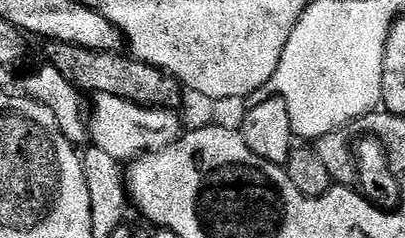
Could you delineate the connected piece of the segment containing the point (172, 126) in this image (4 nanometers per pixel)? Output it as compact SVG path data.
M107 93L93 94L94 110L88 113L88 137L92 145L110 155L119 163L129 163L145 153L168 147L178 140L184 126L178 122L179 114L168 109L150 109Z

